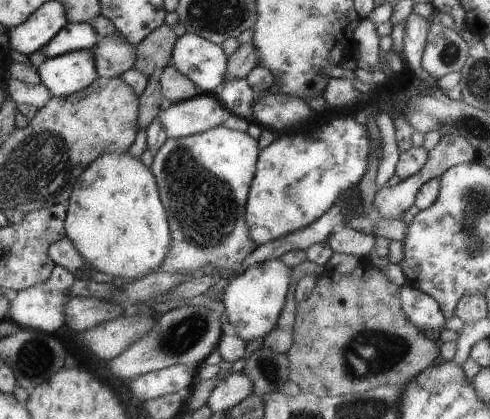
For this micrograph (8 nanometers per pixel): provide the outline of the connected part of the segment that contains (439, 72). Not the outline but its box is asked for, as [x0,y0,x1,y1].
[422,22,469,79]

